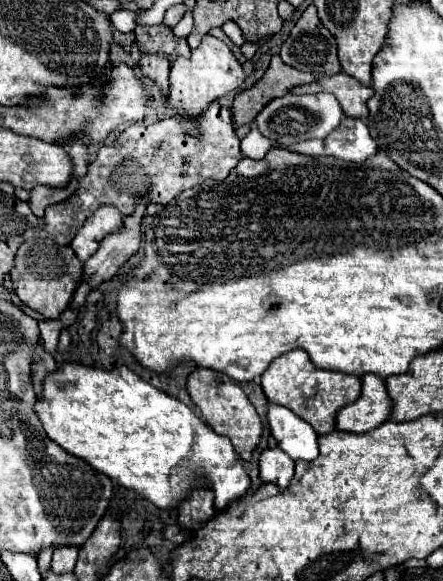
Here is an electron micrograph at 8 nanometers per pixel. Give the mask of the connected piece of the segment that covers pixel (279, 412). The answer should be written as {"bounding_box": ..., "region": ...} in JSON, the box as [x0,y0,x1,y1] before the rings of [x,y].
{"bounding_box":[266,402,318,460],"region":[[[268,402],[266,412],[272,436],[278,440],[278,446],[294,460],[314,460],[318,456],[318,434],[314,428],[298,418],[292,410]]]}

